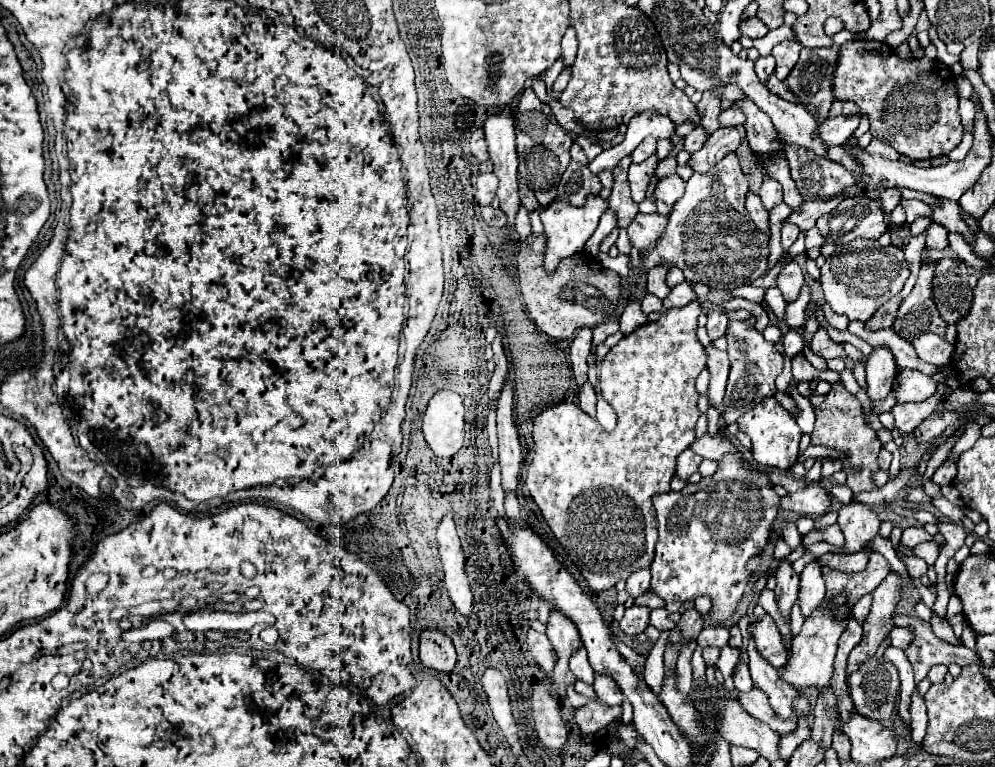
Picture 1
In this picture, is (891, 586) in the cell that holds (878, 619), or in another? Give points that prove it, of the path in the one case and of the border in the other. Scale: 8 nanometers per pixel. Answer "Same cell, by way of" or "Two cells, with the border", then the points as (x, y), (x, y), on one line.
Same cell, by way of (885, 603)

